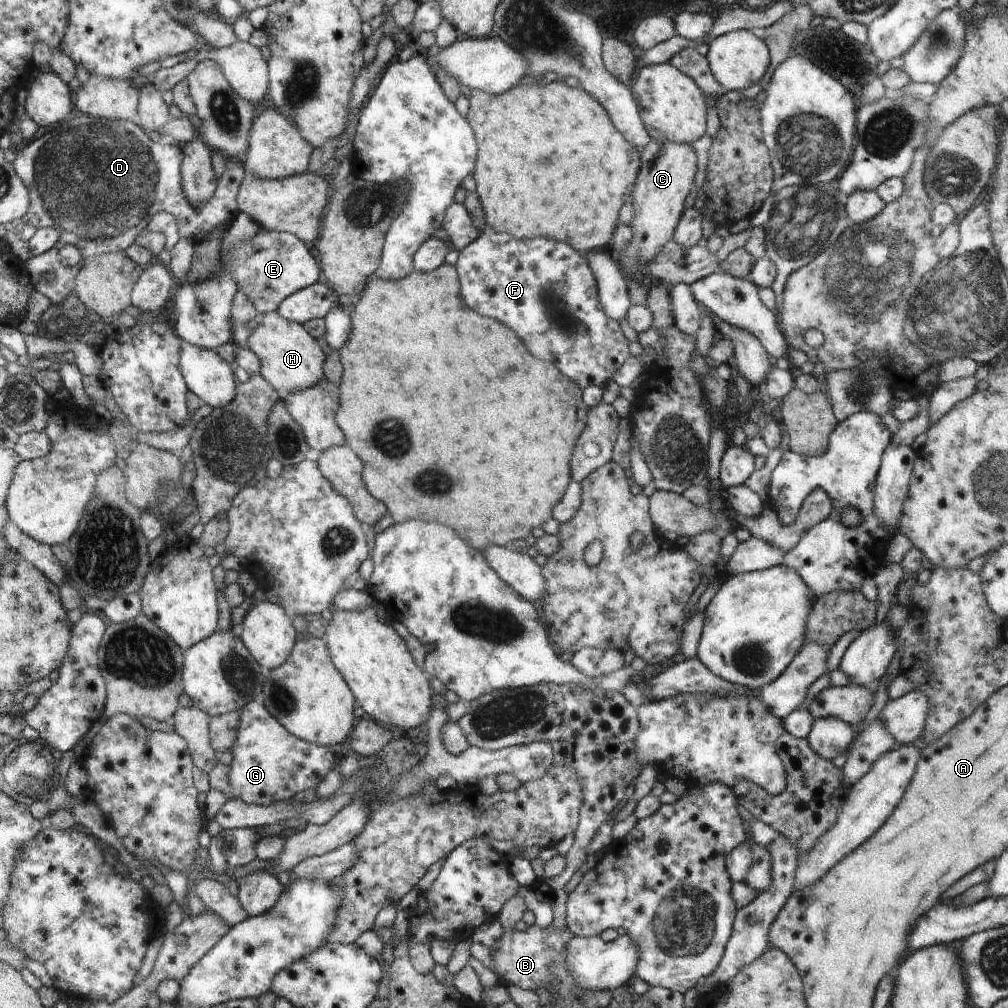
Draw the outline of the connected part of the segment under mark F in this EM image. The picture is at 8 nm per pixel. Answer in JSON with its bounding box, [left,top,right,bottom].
[455,225,630,387]

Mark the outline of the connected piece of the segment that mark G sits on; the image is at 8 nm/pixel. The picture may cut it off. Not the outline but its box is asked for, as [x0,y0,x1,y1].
[231,701,342,805]

